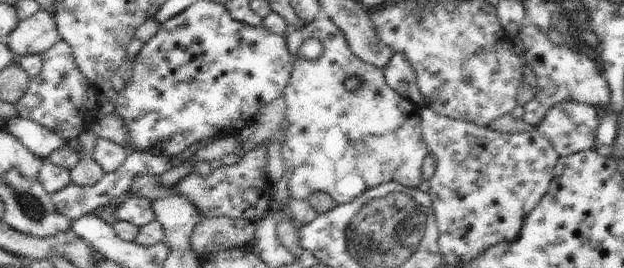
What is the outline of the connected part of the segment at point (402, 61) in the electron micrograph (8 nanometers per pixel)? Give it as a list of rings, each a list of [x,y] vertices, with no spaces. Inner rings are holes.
[[[403,52],[394,53],[387,67],[384,67],[384,76],[391,89],[414,101],[420,108],[427,105],[416,82],[416,71]]]

